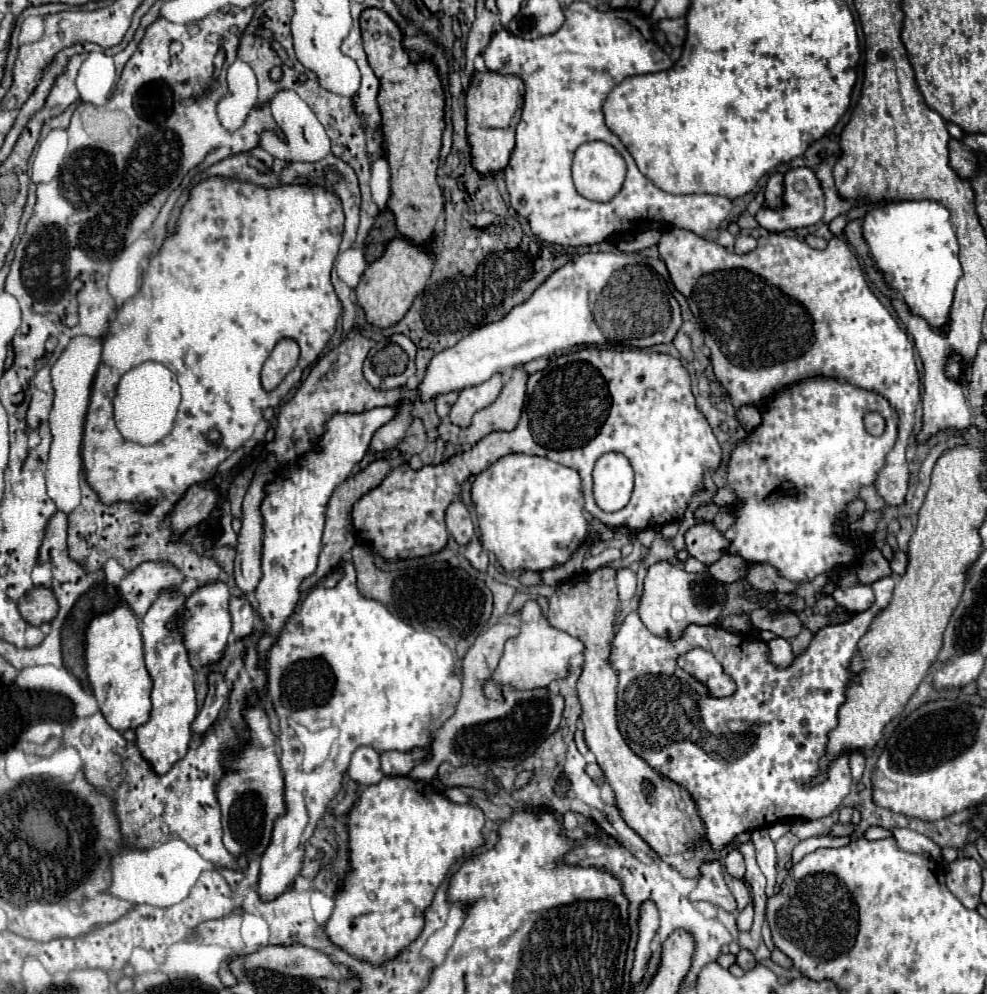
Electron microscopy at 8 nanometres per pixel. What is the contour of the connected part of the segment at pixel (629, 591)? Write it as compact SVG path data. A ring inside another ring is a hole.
M623 567L617 571L617 590L618 594L621 595L621 601L631 599L636 587L637 575L635 575L635 571L631 571L629 567ZM625 595L629 595L629 597L625 597Z

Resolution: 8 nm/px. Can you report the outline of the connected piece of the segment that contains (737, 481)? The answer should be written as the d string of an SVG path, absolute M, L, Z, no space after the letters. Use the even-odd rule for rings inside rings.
M809 377L775 391L761 407L761 423L733 447L727 461L727 483L739 497L733 509L735 523L723 533L729 541L727 551L741 555L749 565L771 565L781 577L793 583L809 583L827 571L839 573L845 565L851 567L859 559L857 549L849 539L837 535L837 513L859 499L861 487L877 481L881 467L885 467L885 455L897 441L897 427L899 417L883 395L841 383L833 377ZM869 411L879 411L887 421L881 437L865 431L863 415Z

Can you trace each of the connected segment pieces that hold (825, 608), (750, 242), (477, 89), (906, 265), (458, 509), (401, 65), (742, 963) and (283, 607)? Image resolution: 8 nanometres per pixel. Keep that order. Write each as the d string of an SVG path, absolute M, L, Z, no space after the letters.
M825 596L818 599L817 602L819 603L816 603L814 607L814 612L816 614L828 615L833 609L838 607L838 604L832 596Z
M739 235L735 239L735 253L749 253L749 251L755 249L755 245L757 245L755 237L751 237L751 235Z
M475 71L465 91L467 135L473 149L473 167L479 173L495 173L503 169L515 147L515 127L521 119L525 83L517 75L501 75L495 71Z
M937 201L889 203L865 217L863 239L885 283L903 295L913 315L923 317L933 331L943 333L949 323L955 285L961 277L959 243L949 209Z
M457 499L449 505L449 509L445 513L445 525L459 547L465 547L475 535L475 527L473 527L473 521L471 521L467 507Z
M365 9L361 13L361 33L369 65L377 75L377 79L381 81L377 101L381 109L381 131L391 171L391 197L387 207L393 211L397 229L403 237L419 245L429 245L429 241L435 235L435 221L443 209L443 193L437 183L437 167L439 167L441 135L445 129L445 91L441 85L439 69L433 59L425 59L421 63L411 61L411 55L403 45L401 29L393 19L385 19L383 9Z
M739 949L739 953L737 953L737 965L741 967L741 969L745 969L745 971L749 971L749 969L753 969L755 967L755 957L753 957L753 953L751 951L747 951L747 949Z
M379 407L365 413L349 415L337 413L327 421L327 433L321 439L319 453L307 453L299 463L281 471L279 479L267 485L267 497L263 499L263 577L255 589L259 603L259 615L265 623L263 635L257 643L259 669L265 669L265 655L277 643L277 635L283 631L289 615L293 613L301 591L299 585L309 577L321 553L321 533L325 523L325 505L339 483L343 483L357 463L365 457L373 433L391 421L393 407Z

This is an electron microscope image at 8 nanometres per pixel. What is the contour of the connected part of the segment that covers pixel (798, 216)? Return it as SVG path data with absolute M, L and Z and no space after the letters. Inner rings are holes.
M799 167L785 173L785 191L783 191L783 207L771 209L761 207L755 215L757 223L767 231L785 231L797 227L809 227L821 221L825 213L825 197L819 185L819 179L813 171ZM805 181L805 189L797 191L795 183Z

